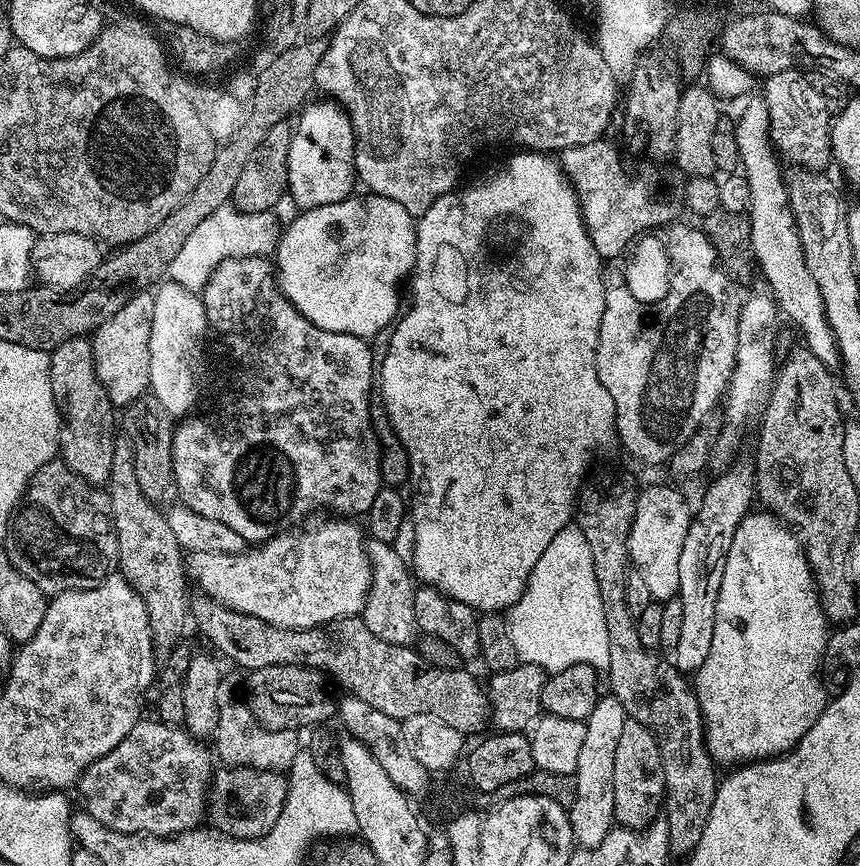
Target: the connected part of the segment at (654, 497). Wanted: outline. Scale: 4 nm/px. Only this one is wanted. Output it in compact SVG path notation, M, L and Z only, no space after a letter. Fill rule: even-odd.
M652 484L636 498L636 513L628 535L628 559L631 567L642 574L650 589L653 601L677 599L678 557L682 555L682 542L694 519L693 509L688 509L684 496L676 488Z

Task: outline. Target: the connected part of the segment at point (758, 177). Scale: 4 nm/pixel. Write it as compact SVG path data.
M756 92L756 93L753 93L752 95L749 95L747 97L747 100L744 103L746 104L742 110L742 114L739 120L737 118L737 120L735 121L734 130L735 130L735 137L738 143L738 152L739 152L740 165L741 165L740 168L741 168L742 173L744 172L744 176L746 178L746 188L748 190L748 204L750 206L750 210L748 210L748 217L751 222L751 248L752 248L752 254L753 254L753 261L756 263L759 273L761 270L766 280L764 281L765 285L768 287L769 292L771 292L772 295L775 297L776 303L777 303L777 309L783 315L785 313L788 316L789 320L796 327L800 328L801 332L803 333L802 336L804 338L803 340L804 346L810 349L811 353L814 354L814 356L818 358L820 362L826 365L827 368L831 370L837 369L840 364L840 351L837 348L837 340L834 338L833 331L830 330L828 319L826 318L825 303L822 300L822 294L819 293L819 287L818 285L815 284L815 279L813 278L813 276L811 276L810 270L807 269L805 254L802 251L802 242L798 235L797 222L793 216L792 207L789 205L788 188L787 188L787 181L784 175L784 170L781 170L778 164L778 162L780 163L780 160L779 160L779 157L776 155L776 151L774 147L772 147L772 143L771 143L771 136L769 134L769 107L766 106L766 100L764 98L764 95L763 93L760 93L760 92Z

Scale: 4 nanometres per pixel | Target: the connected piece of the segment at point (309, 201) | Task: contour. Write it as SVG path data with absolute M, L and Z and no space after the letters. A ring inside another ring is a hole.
M332 102L324 103L328 104L309 103L299 113L300 121L295 121L288 147L287 195L290 200L292 196L300 210L342 202L358 188L356 135L352 123L343 107Z

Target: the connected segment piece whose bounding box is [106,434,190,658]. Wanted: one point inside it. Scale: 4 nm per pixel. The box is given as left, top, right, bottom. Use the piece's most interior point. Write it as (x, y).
(149, 557)

